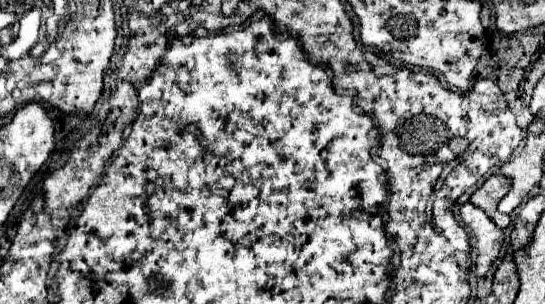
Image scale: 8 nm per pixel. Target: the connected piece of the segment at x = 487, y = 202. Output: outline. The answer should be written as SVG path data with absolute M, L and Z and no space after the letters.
M494 174L494 176L490 176L490 178L470 196L470 202L472 202L474 206L478 206L480 210L484 210L486 216L488 216L498 228L506 228L506 226L510 224L510 216L500 214L500 212L496 210L500 198L504 198L504 196L508 194L510 184L512 184L510 178L506 178L506 176L502 176L502 174Z

